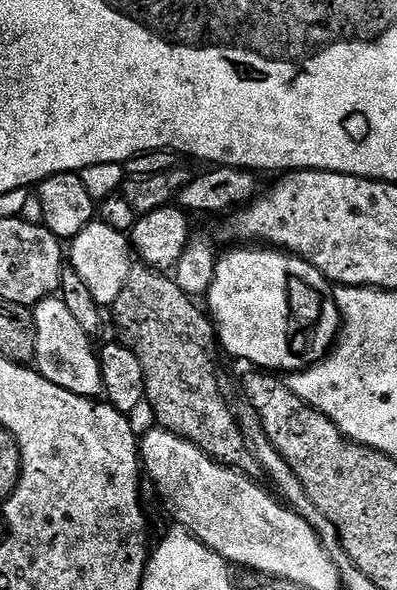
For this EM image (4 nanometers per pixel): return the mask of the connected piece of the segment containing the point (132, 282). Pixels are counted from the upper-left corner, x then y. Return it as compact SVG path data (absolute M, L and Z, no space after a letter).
M138 264L133 267L128 276L128 284L124 284L124 292L120 292L120 296L116 296L113 304L114 323L118 329L118 338L123 346L127 346L132 352L136 352L136 356L140 360L141 366L144 368L144 384L146 385L146 402L148 406L154 409L154 418L161 429L172 432L176 436L180 436L184 440L188 440L192 444L196 444L196 448L200 448L217 462L224 466L232 466L236 470L250 472L250 469L255 469L255 461L253 456L246 448L244 436L241 434L240 428L237 426L237 420L234 419L234 414L231 410L231 403L222 395L222 386L218 383L218 370L214 367L214 350L216 351L216 331L214 323L209 317L198 307L199 303L181 290L177 281L173 277L167 276L165 273L157 270L151 270L145 264Z

